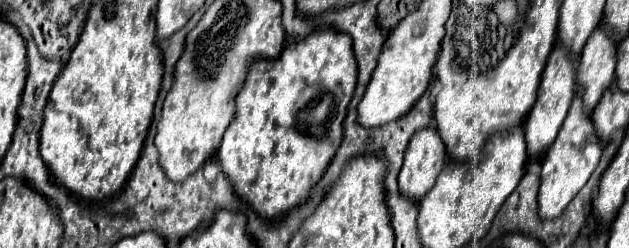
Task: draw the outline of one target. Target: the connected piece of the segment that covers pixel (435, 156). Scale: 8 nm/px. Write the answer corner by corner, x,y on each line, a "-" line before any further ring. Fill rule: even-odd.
433,126
417,130
405,150
399,172
399,190
411,200
421,200
433,186
445,162
445,144

